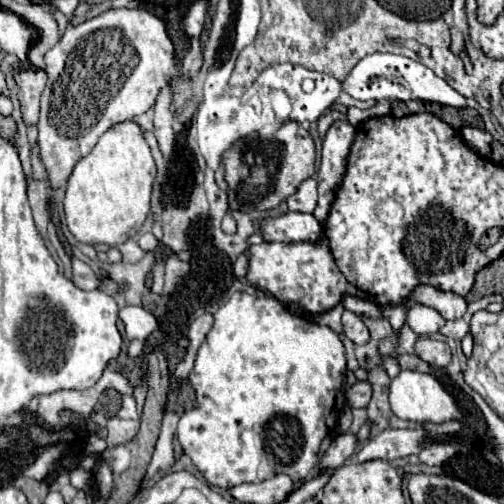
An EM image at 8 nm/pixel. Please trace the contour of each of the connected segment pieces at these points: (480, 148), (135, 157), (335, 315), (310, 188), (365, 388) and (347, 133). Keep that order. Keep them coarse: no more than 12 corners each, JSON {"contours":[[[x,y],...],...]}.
{"contours":[[[463,126],[461,136],[475,152],[489,156],[491,134]],[[111,126],[75,164],[63,206],[83,244],[119,246],[149,214],[143,128]],[[343,304],[317,314],[315,322],[341,334]],[[301,182],[287,198],[289,210],[313,212],[317,204],[317,182]],[[369,380],[347,390],[347,404],[365,408],[373,388]],[[333,122],[317,172],[321,194],[343,180],[355,128]]]}

